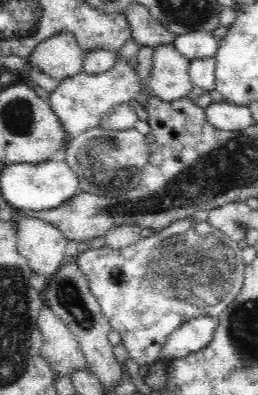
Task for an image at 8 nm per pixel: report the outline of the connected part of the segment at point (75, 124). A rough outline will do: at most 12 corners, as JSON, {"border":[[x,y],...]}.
{"border":[[118,56],[109,71],[60,81],[48,103],[64,149],[98,128],[109,109],[141,95],[140,78]]}

